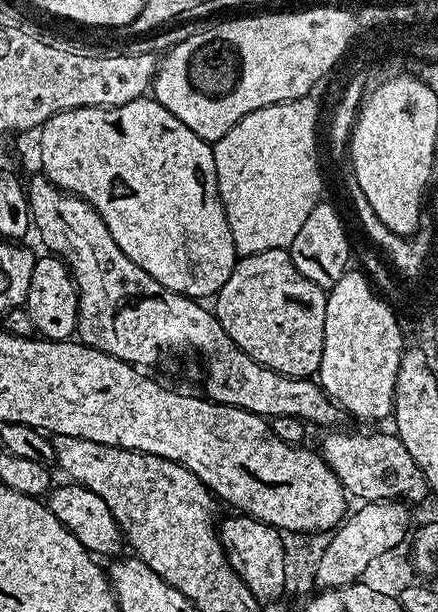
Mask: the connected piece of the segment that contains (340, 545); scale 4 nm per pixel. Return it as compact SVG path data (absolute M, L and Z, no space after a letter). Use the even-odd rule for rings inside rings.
M372 501L365 502L358 508L360 509L355 512L353 510L329 536L330 541L319 557L316 557L312 583L317 590L338 589L359 582L369 562L399 548L406 535L409 536L411 508L405 502Z

